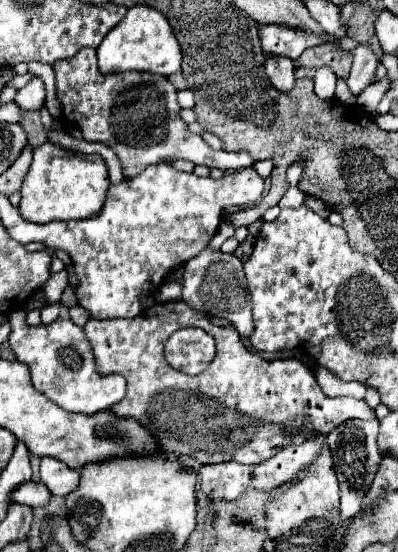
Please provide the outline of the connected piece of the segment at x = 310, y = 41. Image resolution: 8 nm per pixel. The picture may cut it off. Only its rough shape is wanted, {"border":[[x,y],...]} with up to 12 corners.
{"border":[[263,25],[267,55],[297,59],[307,47],[333,41],[289,25]]}

